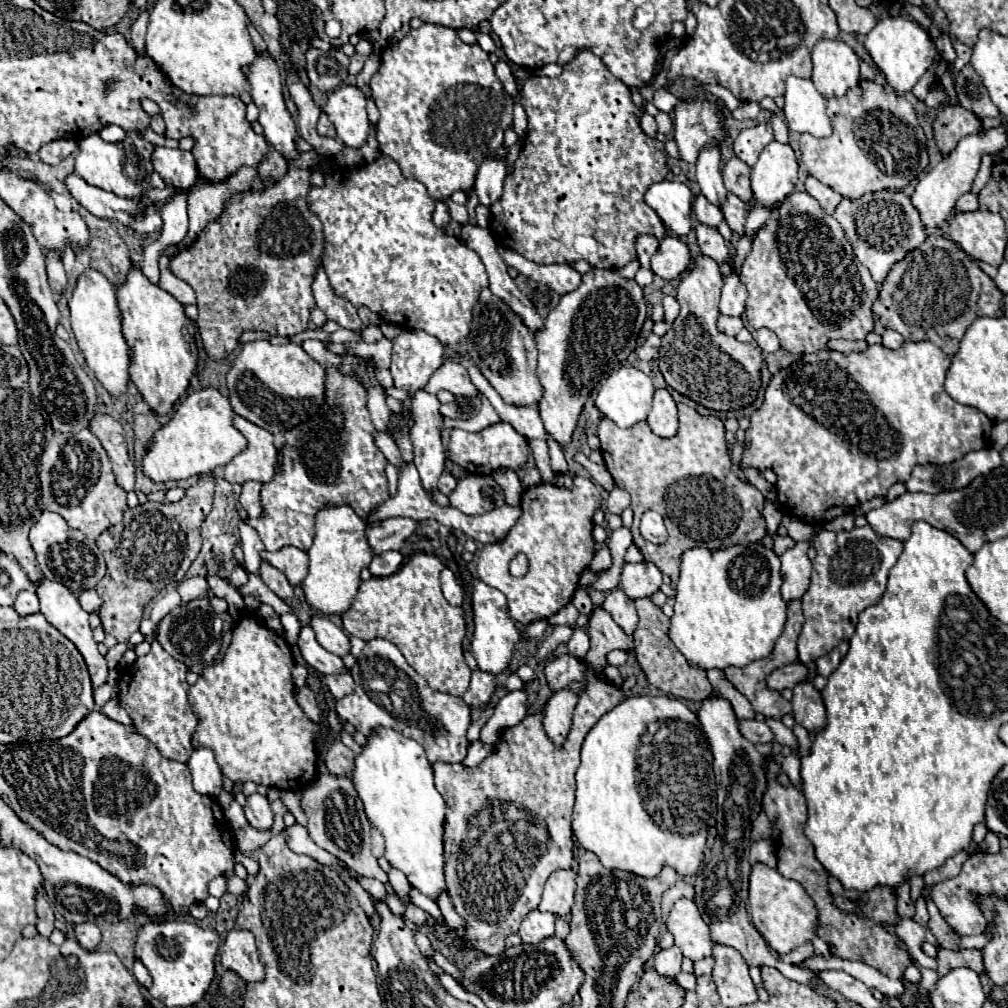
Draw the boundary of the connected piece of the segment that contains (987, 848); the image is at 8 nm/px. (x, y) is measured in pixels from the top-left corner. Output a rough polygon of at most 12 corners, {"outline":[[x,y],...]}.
{"outline":[[989,831],[980,847],[983,852],[1001,849],[999,836]]}

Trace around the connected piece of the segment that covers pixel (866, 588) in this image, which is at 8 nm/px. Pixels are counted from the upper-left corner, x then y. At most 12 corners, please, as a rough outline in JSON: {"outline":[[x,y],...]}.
{"outline":[[822,530],[802,596],[800,662],[876,604],[902,542]]}

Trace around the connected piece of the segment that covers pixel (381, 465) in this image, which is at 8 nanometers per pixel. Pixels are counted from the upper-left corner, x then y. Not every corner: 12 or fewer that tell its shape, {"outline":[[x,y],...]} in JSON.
{"outline":[[326,366],[320,414],[284,432],[262,518],[306,552],[324,506],[366,522],[388,460],[358,376]]}

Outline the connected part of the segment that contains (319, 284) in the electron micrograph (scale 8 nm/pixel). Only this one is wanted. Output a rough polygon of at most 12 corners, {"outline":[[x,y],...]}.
{"outline":[[322,266],[314,272],[316,306],[342,328],[364,326],[356,308],[334,294]]}

